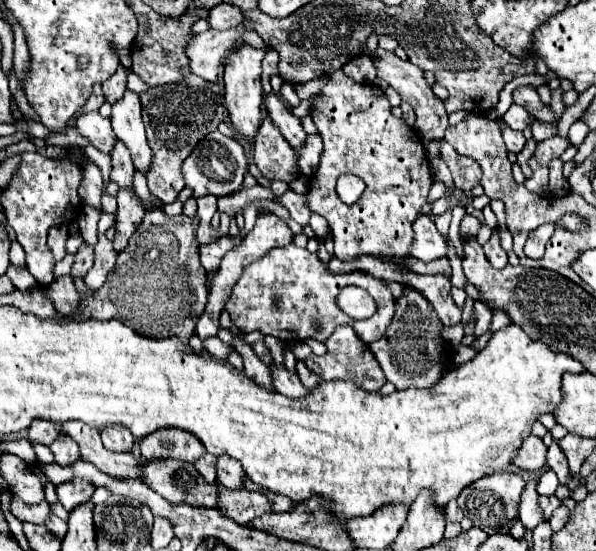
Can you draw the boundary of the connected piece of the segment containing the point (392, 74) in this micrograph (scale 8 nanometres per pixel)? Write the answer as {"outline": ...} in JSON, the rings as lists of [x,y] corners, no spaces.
{"outline":[[[378,49],[378,57],[380,57],[380,61],[376,61],[378,77],[382,77],[390,87],[394,87],[400,93],[402,101],[412,105],[412,109],[416,113],[416,127],[414,129],[418,129],[420,137],[428,139],[428,141],[430,139],[444,139],[444,131],[448,127],[448,113],[444,109],[444,101],[438,99],[434,95],[432,87],[426,83],[424,71],[418,69],[416,65],[412,65],[410,61],[402,61],[394,53],[388,53],[388,51],[382,51],[382,49]]]}

